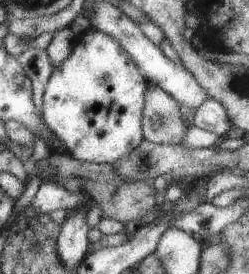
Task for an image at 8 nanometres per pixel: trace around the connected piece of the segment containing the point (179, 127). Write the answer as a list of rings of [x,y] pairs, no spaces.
[[[161,88],[146,89],[141,110],[143,138],[153,143],[179,144],[188,123],[180,118],[177,106]]]

